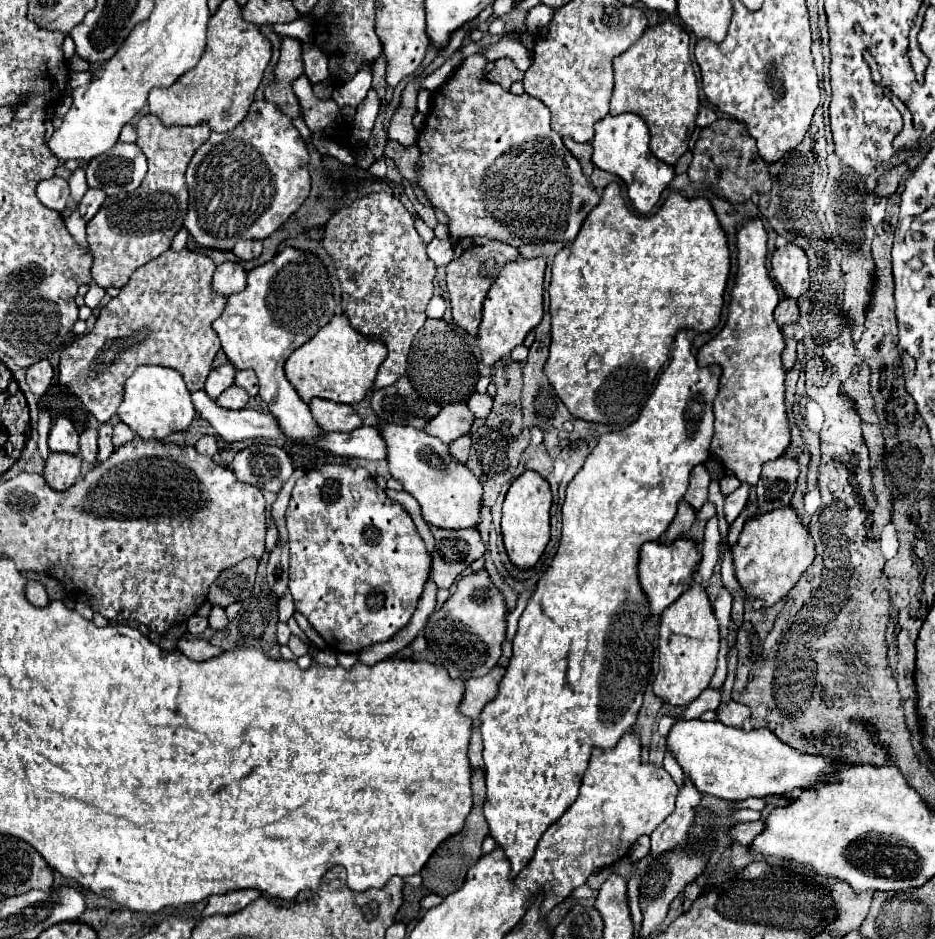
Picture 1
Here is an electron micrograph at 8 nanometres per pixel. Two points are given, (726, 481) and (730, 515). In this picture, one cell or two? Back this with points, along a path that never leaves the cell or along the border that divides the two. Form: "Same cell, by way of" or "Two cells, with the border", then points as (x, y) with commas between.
Two cells, with the border (726, 496), (730, 495), (731, 493), (734, 493), (742, 484)

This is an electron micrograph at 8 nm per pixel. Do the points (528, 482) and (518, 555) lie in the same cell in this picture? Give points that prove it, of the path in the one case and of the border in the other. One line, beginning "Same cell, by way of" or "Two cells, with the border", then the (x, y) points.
Same cell, by way of (519, 551)

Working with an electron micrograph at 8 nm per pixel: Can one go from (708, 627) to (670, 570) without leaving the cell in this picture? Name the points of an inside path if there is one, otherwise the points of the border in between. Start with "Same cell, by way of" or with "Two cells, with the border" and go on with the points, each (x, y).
Two cells, with the border (659, 617), (683, 593), (689, 590), (691, 581), (694, 578)

